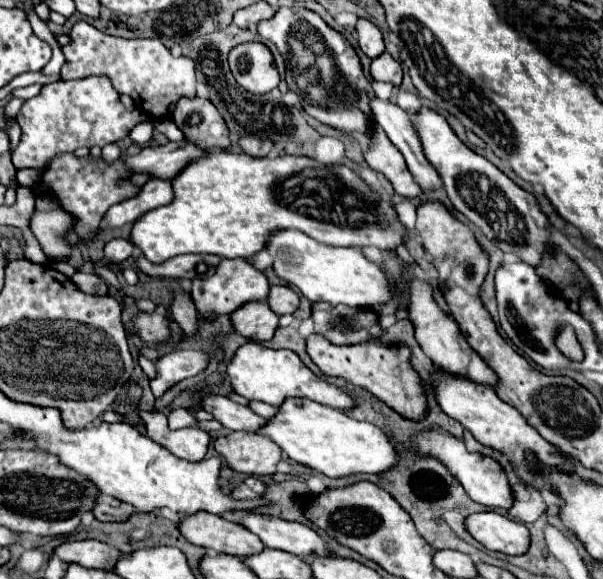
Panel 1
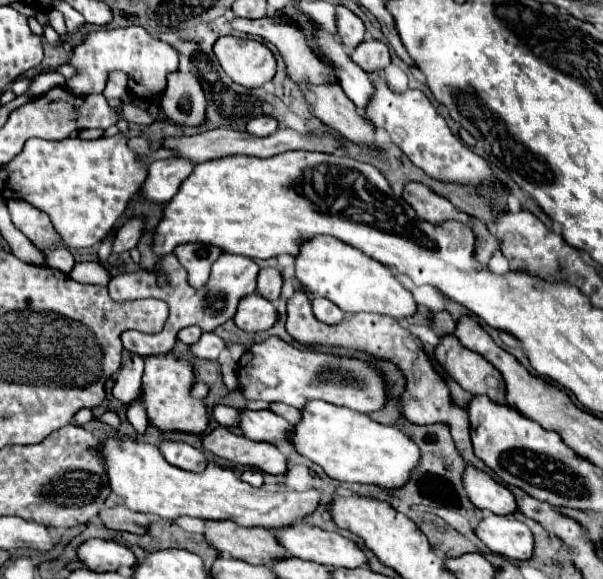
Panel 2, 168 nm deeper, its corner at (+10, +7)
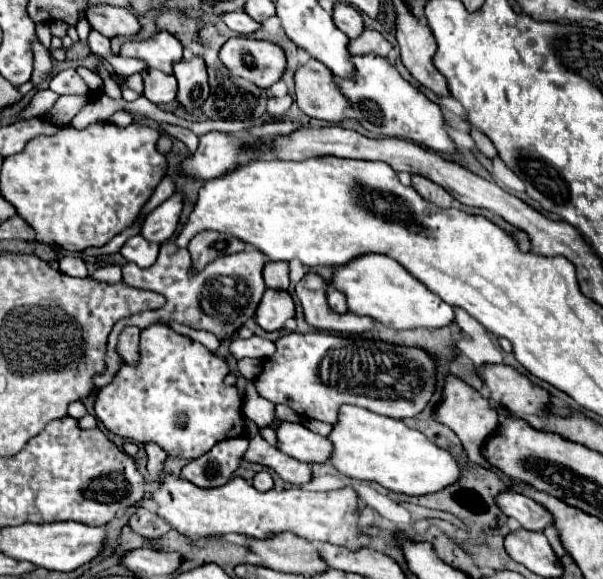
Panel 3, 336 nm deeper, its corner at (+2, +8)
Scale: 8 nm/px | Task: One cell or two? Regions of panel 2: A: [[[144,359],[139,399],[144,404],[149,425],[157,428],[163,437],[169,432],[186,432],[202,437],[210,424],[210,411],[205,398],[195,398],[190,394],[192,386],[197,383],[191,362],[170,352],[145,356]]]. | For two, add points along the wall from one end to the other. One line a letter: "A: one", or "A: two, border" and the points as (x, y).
A: one

